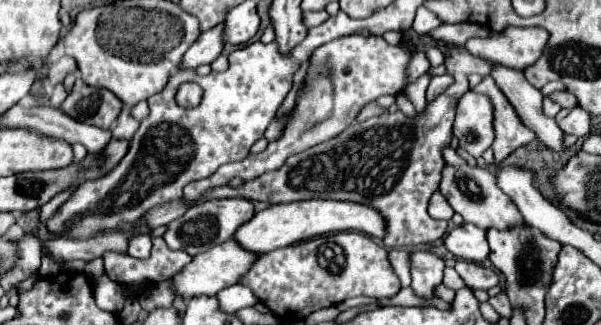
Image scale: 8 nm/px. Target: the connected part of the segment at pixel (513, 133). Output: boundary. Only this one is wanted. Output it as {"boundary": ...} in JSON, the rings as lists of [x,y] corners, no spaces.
{"boundary":[[[486,76],[474,88],[474,92],[486,94],[490,98],[492,106],[494,106],[494,112],[496,112],[496,126],[494,126],[496,138],[494,138],[494,144],[492,144],[494,162],[496,164],[500,164],[516,148],[520,148],[520,146],[536,140],[536,136],[520,122],[520,118],[516,116],[514,108],[510,106],[510,102],[506,100],[506,96],[500,92],[500,88],[496,86],[496,82],[494,82],[492,76]]]}

